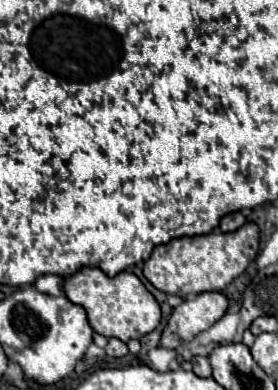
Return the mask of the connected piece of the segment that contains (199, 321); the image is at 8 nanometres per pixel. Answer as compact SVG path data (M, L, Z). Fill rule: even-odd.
M202 292L186 298L172 310L160 344L164 348L178 348L182 342L192 340L196 334L218 322L226 308L228 300L220 292Z

